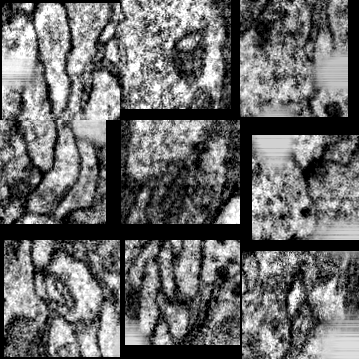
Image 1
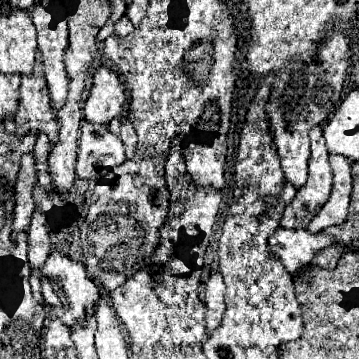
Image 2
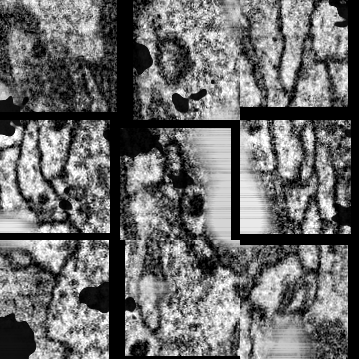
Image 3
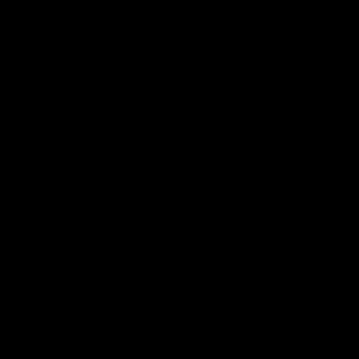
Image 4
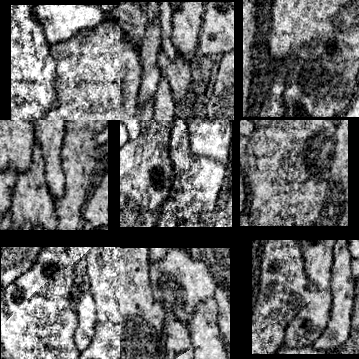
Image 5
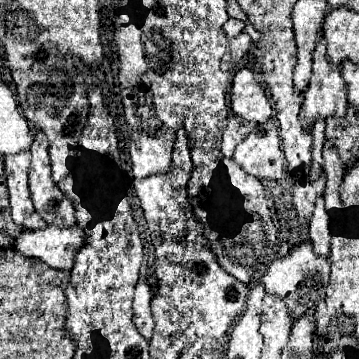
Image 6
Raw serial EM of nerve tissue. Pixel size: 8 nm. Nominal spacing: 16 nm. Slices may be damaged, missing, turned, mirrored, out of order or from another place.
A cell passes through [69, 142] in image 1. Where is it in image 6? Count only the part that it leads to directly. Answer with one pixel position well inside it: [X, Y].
[57, 210]

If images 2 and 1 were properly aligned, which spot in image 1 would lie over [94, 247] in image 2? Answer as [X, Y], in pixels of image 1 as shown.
[97, 245]

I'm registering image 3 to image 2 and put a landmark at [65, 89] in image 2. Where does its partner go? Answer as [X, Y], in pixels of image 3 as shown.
[281, 76]

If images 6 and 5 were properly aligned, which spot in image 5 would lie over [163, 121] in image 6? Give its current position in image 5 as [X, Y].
[314, 220]

